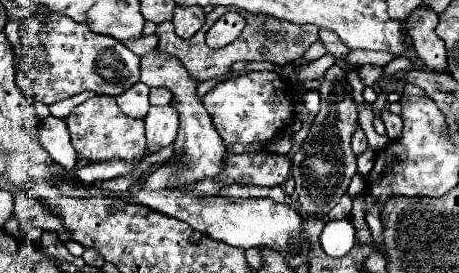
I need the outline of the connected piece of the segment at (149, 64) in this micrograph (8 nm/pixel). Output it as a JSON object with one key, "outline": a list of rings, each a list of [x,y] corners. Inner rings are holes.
{"outline":[[[151,51],[141,57],[141,81],[147,87],[167,87],[173,93],[173,99],[177,101],[177,113],[181,119],[173,155],[169,157],[169,161],[165,165],[161,165],[157,171],[153,171],[145,179],[143,187],[157,191],[157,189],[175,187],[175,185],[193,185],[193,183],[203,181],[207,177],[221,175],[227,167],[227,161],[225,161],[227,147],[221,141],[217,129],[213,127],[213,121],[211,121],[207,109],[203,107],[203,103],[195,95],[195,89],[197,89],[195,79],[189,77],[183,67],[179,67],[177,59],[171,59],[171,57],[157,53],[157,51]]]}

